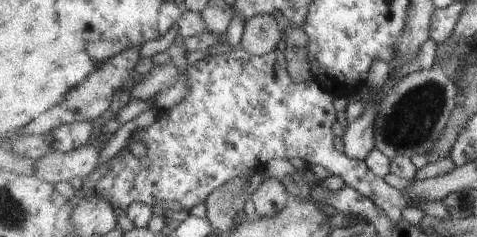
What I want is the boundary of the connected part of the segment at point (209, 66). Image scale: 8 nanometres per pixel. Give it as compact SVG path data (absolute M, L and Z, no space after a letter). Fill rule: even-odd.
M280 46L264 56L254 56L242 47L213 54L197 60L186 69L188 90L183 101L176 103L173 112L160 112L151 126L135 131L131 138L143 140L150 148L144 158L138 158L132 152L113 159L112 165L97 182L97 193L110 197L114 207L127 209L131 203L140 201L155 205L160 201L178 201L186 211L205 203L212 191L234 177L241 177L251 169L263 168L271 159L280 157L291 159L301 157L307 166L322 165L330 175L338 175L345 185L354 187L361 195L368 197L375 205L386 211L394 221L399 221L405 207L410 205L410 197L405 189L391 187L385 179L373 173L366 160L350 158L335 149L331 125L338 121L339 103L334 95L311 78L304 82L295 82L287 71L287 57Z

